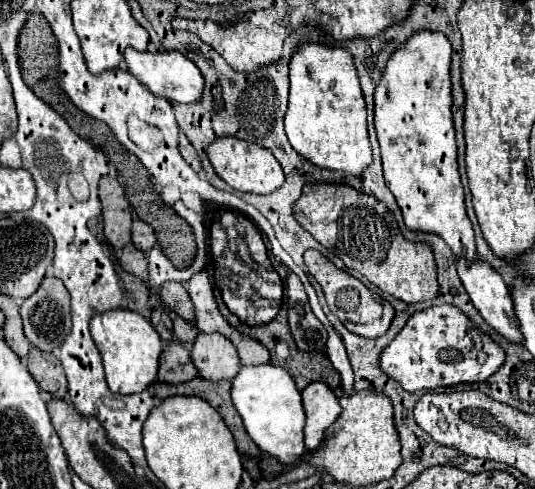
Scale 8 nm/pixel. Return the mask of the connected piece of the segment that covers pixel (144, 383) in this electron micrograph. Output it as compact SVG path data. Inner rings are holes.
M116 309L92 317L90 333L102 355L106 381L112 393L120 395L142 393L148 385L156 381L158 359L162 353L162 339L148 319L128 309Z

